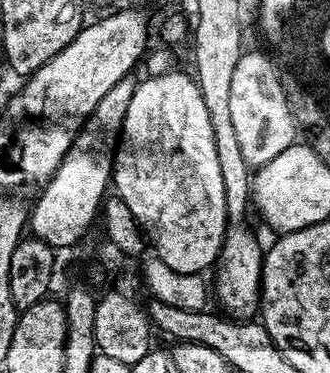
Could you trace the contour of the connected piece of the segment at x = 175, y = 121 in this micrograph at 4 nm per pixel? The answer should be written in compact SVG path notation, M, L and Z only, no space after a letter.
M159 73L148 81L140 80L133 91L133 99L129 99L129 111L125 111L125 123L121 134L121 144L115 151L115 167L113 170L113 189L120 199L133 211L133 219L139 224L146 240L155 248L154 256L162 260L173 271L181 273L202 274L203 269L210 270L218 262L219 252L223 246L223 236L227 230L227 204L225 203L225 183L221 179L221 163L217 163L217 147L213 143L213 123L209 123L209 110L205 107L205 99L201 97L199 84L194 76L187 73Z

